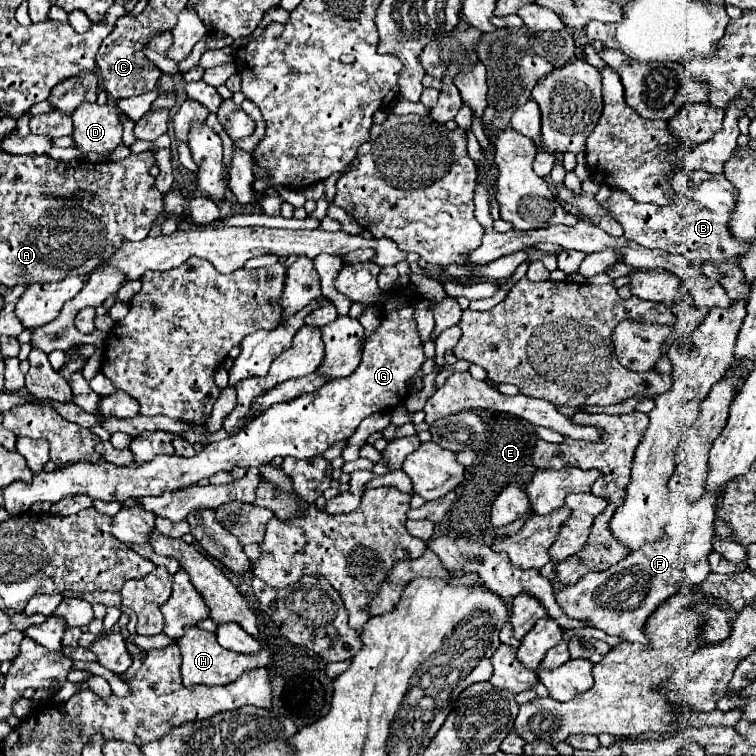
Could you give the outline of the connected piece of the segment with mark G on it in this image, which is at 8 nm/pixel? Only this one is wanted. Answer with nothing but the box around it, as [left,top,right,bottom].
[4,293,424,515]

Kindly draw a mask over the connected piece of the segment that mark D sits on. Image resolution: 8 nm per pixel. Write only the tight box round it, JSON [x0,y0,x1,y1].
[72,103,122,153]

